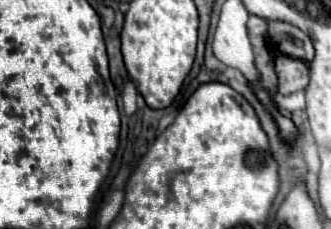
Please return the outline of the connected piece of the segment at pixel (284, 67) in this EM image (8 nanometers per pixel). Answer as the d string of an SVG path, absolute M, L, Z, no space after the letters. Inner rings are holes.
M280 53L280 55L276 55L276 75L278 75L278 93L290 95L294 91L306 89L308 63Z

